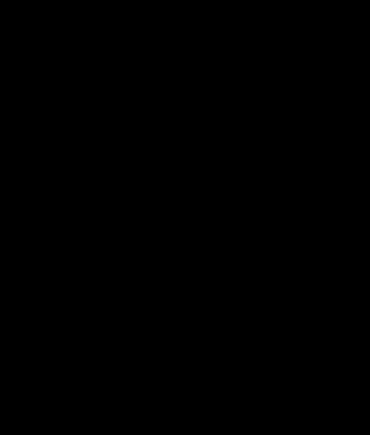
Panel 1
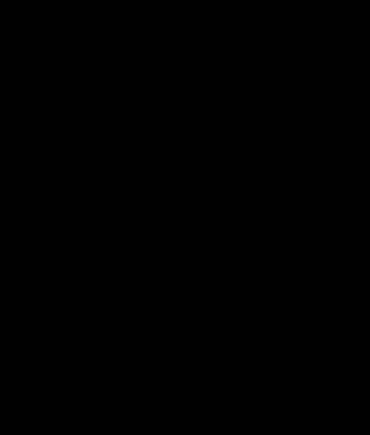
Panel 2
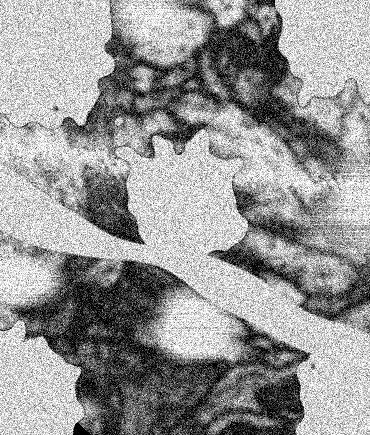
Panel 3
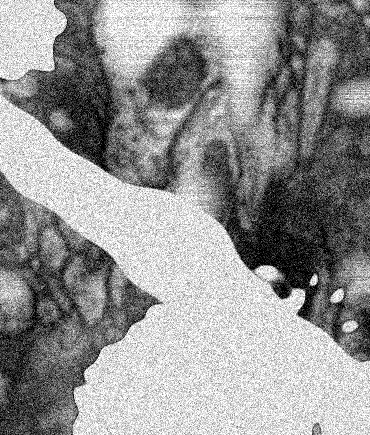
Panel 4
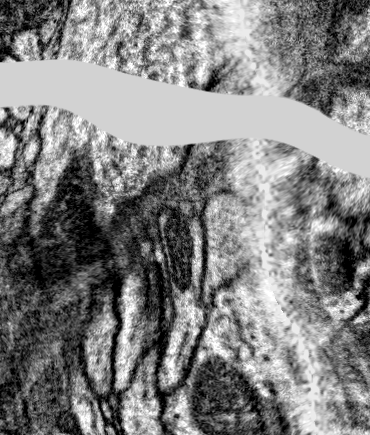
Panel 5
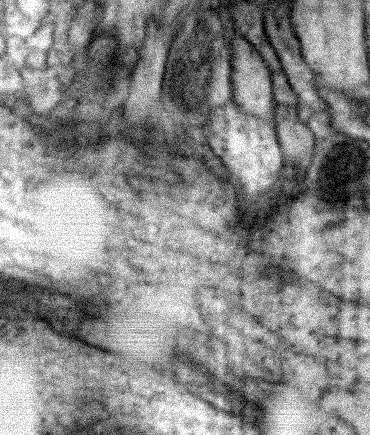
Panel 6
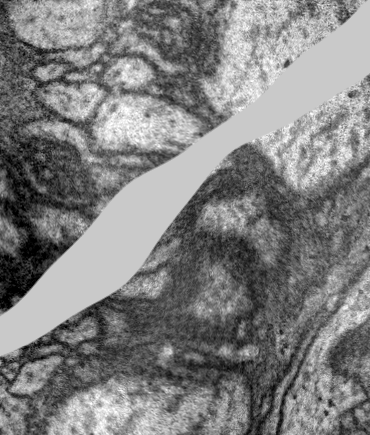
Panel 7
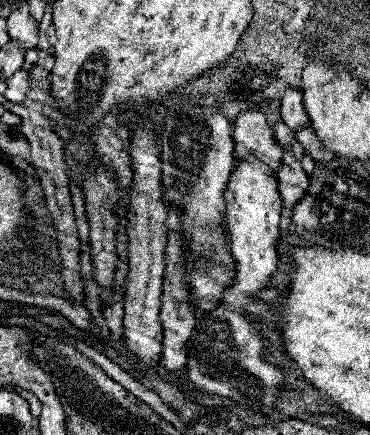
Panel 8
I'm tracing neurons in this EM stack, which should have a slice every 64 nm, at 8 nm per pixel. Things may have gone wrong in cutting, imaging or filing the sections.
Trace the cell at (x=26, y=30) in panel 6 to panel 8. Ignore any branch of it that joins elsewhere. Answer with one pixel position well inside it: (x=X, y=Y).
(x=11, y=57)

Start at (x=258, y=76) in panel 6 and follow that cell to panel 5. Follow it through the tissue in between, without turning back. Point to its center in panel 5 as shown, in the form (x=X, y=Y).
(x=228, y=235)

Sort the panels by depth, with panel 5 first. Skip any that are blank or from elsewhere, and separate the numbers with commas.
5, 4, 3, 8, 7, 6

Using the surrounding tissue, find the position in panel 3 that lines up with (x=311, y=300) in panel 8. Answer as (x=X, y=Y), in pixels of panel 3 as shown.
(x=312, y=116)

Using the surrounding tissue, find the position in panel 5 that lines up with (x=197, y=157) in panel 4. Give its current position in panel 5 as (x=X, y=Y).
(x=195, y=279)

